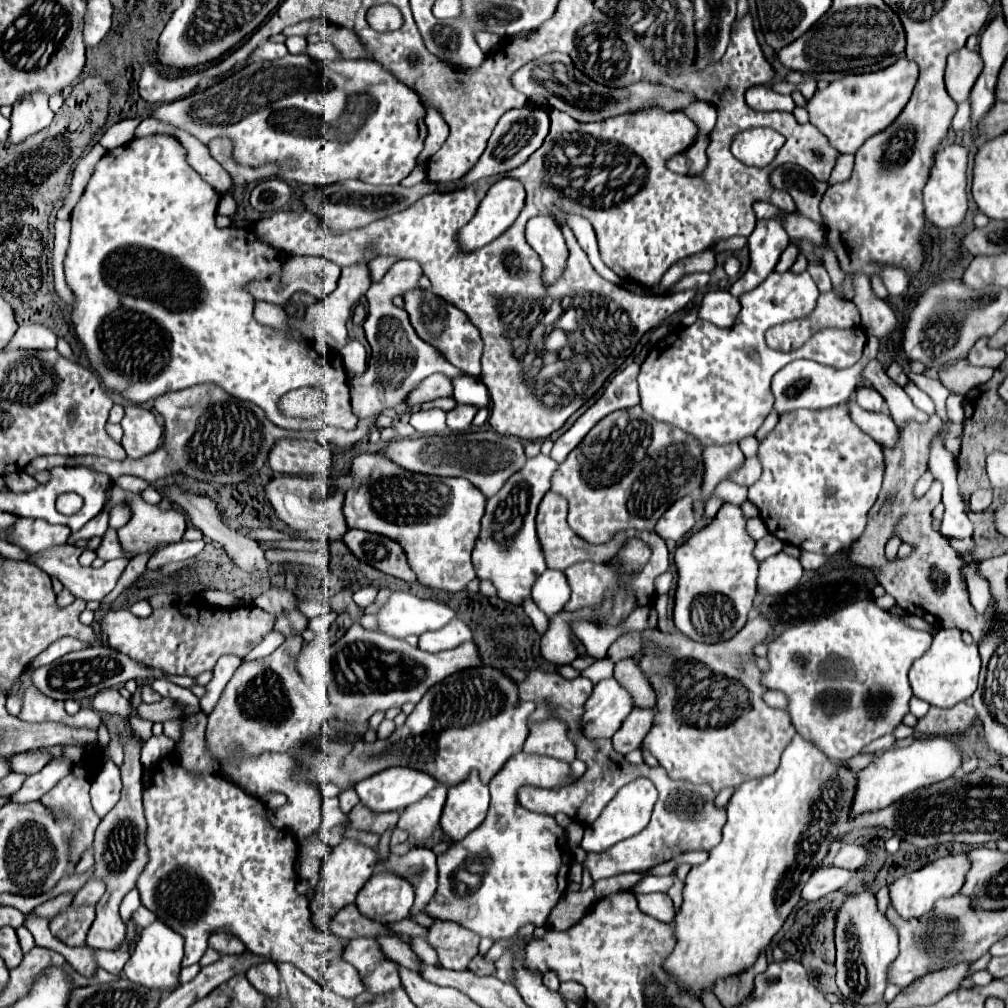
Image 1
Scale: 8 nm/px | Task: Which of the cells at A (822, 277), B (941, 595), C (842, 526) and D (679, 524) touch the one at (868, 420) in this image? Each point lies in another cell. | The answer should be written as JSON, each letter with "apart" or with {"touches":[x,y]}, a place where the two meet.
{"A":"apart","B":{"touches":[898,442]},"C":{"touches":[862,428]},"D":"apart"}

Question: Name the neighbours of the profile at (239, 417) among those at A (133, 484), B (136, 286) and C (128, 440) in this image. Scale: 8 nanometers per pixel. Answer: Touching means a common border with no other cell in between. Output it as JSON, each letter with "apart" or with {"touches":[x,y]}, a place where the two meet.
{"A":{"touches":[135,476]},"B":{"touches":[229,394]},"C":{"touches":[163,432]}}

